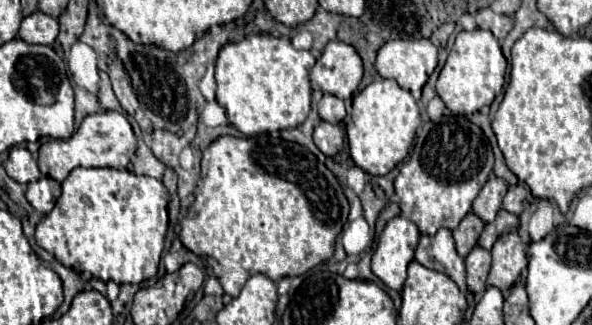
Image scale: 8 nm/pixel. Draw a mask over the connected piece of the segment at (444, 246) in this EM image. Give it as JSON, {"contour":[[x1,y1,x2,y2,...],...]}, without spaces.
{"contour":[[441,227,435,235,423,235,415,249,415,259,435,271,449,275,465,295,471,295,465,283,465,261,455,251,451,231]]}

